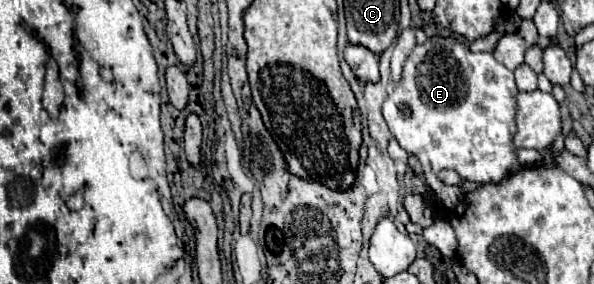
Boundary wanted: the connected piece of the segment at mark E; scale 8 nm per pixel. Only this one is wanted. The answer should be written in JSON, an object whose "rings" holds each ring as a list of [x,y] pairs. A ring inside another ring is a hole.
{"rings":[[[429,38],[425,44],[415,46],[403,66],[403,78],[399,86],[389,94],[383,104],[383,116],[401,148],[421,160],[425,180],[433,178],[431,186],[437,192],[437,202],[441,208],[453,210],[457,194],[449,186],[443,186],[439,180],[435,180],[439,170],[451,168],[461,176],[461,180],[477,184],[499,184],[521,168],[517,160],[517,148],[513,144],[517,94],[519,90],[515,86],[513,72],[501,62],[497,62],[495,56],[489,52],[471,52],[467,46],[451,38]]]}

